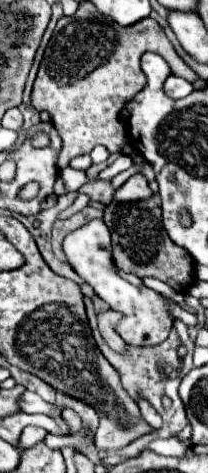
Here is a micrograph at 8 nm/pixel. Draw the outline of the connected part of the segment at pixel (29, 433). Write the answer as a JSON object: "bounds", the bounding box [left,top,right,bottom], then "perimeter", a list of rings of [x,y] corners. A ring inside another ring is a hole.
{"bounds":[23,426,47,448],"perimeter":[[[27,426],[27,428],[23,430],[23,448],[31,448],[31,446],[35,446],[37,442],[41,442],[41,440],[45,438],[45,434],[47,434],[47,430],[43,430],[43,428]]]}

